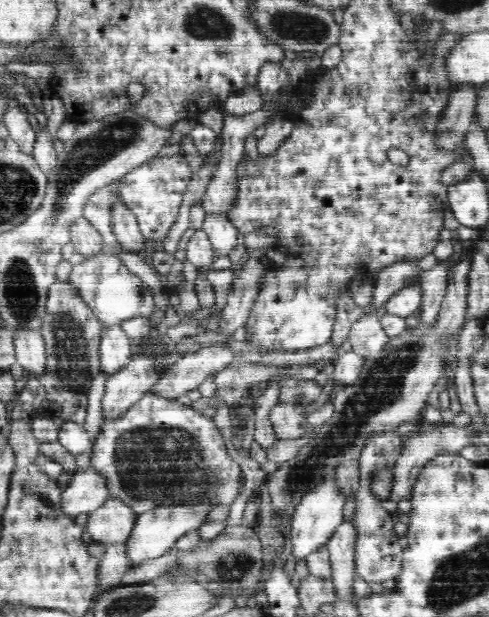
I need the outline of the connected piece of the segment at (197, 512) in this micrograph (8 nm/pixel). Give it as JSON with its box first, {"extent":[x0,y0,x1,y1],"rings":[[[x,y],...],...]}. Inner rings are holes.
{"extent":[125,509,210,568],"rings":[[[152,509],[144,514],[137,515],[134,530],[131,530],[130,538],[125,543],[125,556],[129,562],[129,568],[139,565],[144,560],[158,558],[164,553],[168,553],[175,542],[184,537],[191,530],[196,530],[210,514],[210,509]]]}

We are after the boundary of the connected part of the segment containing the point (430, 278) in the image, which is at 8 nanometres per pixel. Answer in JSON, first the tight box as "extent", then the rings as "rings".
{"extent":[416,263,450,324],"rings":[[[438,263],[419,277],[422,298],[416,315],[420,318],[420,323],[432,324],[436,320],[444,300],[444,294],[446,294],[446,288],[448,288],[449,273],[450,268]]]}

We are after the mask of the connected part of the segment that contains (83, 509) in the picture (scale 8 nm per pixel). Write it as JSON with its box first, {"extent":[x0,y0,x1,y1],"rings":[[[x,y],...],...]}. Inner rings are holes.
{"extent":[62,469,111,516],"rings":[[[96,469],[76,470],[72,480],[62,493],[62,509],[70,516],[89,514],[111,498],[107,492],[106,480]]]}

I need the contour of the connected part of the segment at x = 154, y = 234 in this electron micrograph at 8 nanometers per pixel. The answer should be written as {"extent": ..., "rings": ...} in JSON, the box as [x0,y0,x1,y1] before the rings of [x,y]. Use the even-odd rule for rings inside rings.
{"extent":[118,154,192,242],"rings":[[[182,154],[168,156],[168,158],[156,157],[126,173],[118,181],[120,203],[134,213],[146,239],[162,242],[170,226],[178,218],[178,209],[190,180],[192,180],[192,174]]]}

